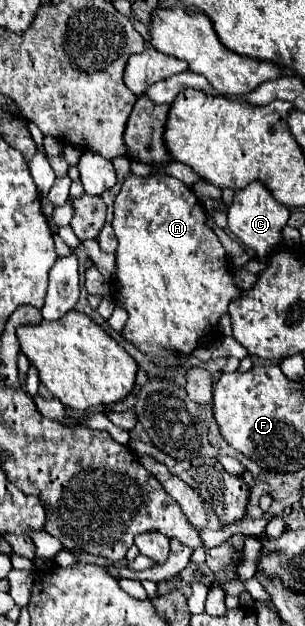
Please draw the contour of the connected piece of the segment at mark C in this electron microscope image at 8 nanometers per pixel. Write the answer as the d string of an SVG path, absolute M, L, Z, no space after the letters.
M253 182L243 190L235 192L233 204L229 206L229 230L247 246L251 248L259 258L269 256L281 242L283 242L283 228L287 226L289 220L289 208L281 206L279 202L275 202L275 198L271 198L269 190L265 190L263 184Z

